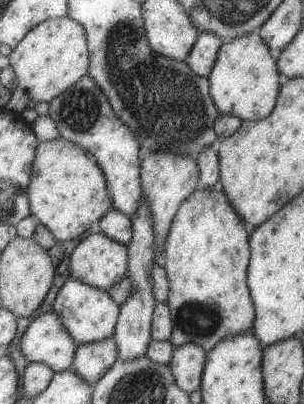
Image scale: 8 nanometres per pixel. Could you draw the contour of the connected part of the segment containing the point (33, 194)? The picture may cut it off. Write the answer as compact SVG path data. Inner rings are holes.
M62 138L37 143L27 187L27 205L30 216L61 242L83 235L91 223L99 222L112 209L105 177L97 163L87 151Z

